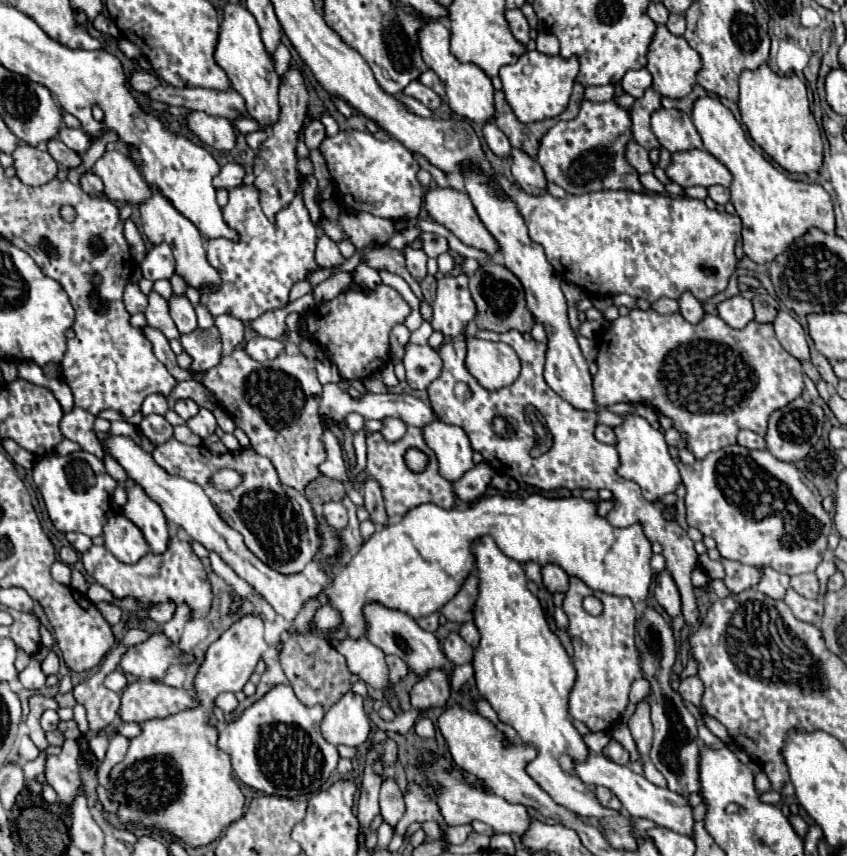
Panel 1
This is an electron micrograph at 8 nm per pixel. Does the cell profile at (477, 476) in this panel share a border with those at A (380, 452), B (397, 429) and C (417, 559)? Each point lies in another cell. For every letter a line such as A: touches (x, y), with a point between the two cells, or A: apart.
A: touches (453, 492)
B: apart
C: touches (472, 501)

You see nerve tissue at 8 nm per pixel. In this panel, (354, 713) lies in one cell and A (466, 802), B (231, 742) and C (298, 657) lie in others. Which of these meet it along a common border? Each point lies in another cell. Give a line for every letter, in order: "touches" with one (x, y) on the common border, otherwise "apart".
A: apart
B: touches (321, 731)
C: touches (338, 700)

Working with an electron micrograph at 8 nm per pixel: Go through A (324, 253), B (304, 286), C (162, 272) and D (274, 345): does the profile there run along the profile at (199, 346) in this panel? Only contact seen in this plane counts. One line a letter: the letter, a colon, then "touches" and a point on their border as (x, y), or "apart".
A: apart
B: apart
C: apart
D: apart

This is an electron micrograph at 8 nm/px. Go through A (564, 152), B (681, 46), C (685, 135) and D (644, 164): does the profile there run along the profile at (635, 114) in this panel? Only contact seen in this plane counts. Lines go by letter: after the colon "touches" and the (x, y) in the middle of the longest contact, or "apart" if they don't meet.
A: touches (631, 123)
B: touches (655, 91)
C: touches (650, 126)
D: touches (640, 145)

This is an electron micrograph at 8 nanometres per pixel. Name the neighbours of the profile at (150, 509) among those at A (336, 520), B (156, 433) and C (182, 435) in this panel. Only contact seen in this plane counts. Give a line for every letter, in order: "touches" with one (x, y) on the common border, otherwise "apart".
A: apart
B: apart
C: apart

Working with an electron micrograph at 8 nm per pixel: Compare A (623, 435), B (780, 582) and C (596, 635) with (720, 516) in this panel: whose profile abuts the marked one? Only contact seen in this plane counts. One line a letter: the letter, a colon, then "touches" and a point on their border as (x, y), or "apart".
A: touches (679, 471)
B: touches (776, 570)
C: apart

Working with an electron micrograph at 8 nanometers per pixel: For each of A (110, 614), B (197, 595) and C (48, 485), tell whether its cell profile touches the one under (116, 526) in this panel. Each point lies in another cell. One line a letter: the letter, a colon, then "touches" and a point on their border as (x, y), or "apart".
A: apart
B: touches (119, 560)
C: touches (106, 520)

